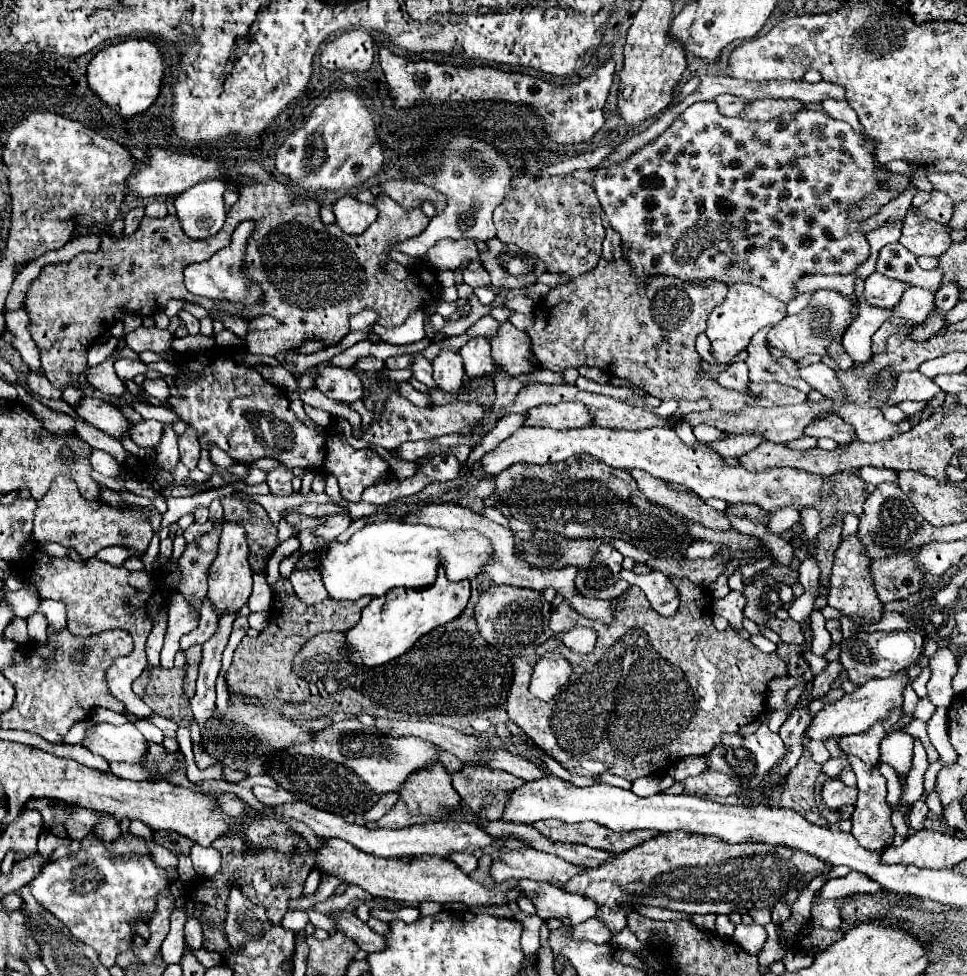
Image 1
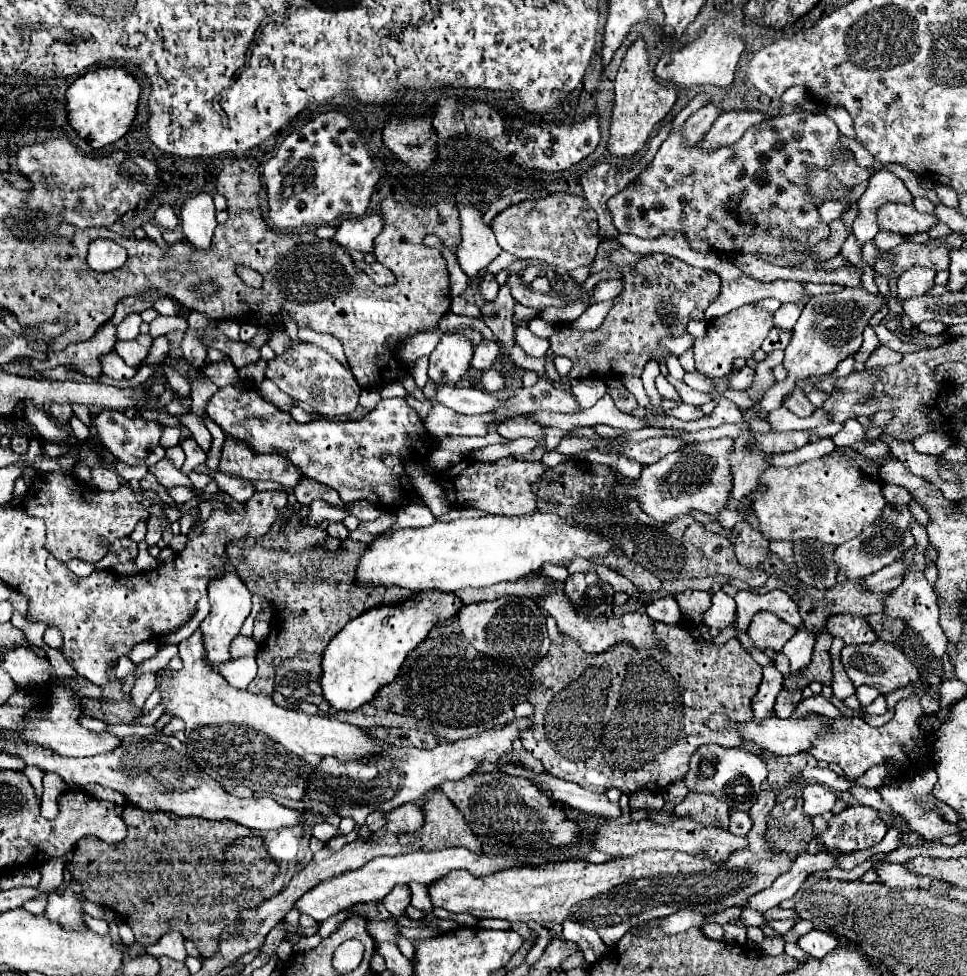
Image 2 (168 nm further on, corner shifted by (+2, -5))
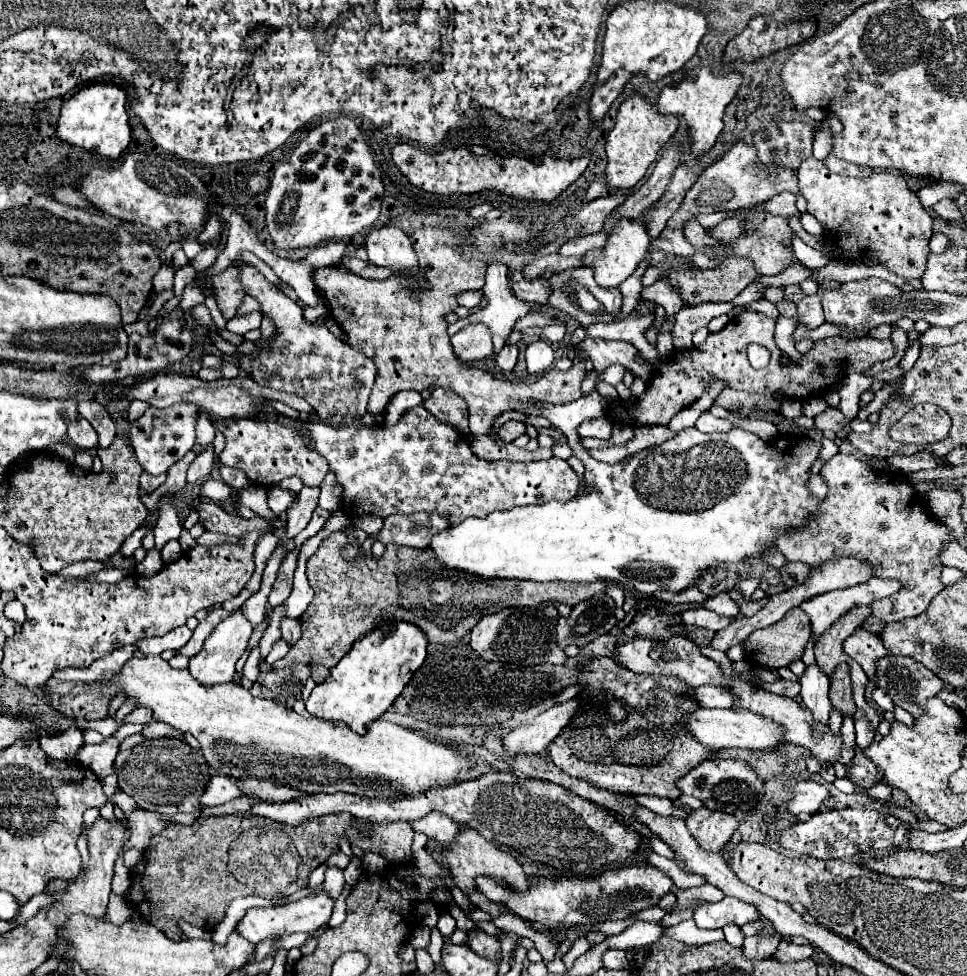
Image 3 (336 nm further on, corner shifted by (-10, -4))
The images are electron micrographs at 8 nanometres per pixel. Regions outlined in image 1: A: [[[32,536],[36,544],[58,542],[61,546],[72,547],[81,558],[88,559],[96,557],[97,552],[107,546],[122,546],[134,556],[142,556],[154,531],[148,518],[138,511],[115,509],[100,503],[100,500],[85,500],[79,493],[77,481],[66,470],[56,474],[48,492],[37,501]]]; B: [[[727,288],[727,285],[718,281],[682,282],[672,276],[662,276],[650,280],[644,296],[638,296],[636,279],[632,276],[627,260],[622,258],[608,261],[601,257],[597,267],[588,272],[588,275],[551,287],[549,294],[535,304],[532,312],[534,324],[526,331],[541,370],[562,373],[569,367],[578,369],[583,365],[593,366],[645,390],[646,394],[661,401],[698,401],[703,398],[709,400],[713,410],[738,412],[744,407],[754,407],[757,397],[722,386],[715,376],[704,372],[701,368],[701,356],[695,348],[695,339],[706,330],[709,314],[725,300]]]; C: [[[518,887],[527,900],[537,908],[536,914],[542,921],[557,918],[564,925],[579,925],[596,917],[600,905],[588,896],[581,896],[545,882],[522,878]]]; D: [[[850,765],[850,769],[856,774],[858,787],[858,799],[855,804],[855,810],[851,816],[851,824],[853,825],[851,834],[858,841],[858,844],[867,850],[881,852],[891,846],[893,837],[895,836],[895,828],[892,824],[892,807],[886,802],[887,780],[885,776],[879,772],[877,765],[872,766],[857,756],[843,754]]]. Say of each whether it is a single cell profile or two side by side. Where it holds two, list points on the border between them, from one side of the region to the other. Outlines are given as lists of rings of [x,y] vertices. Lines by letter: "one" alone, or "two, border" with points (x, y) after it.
A: one
B: one
C: one
D: one

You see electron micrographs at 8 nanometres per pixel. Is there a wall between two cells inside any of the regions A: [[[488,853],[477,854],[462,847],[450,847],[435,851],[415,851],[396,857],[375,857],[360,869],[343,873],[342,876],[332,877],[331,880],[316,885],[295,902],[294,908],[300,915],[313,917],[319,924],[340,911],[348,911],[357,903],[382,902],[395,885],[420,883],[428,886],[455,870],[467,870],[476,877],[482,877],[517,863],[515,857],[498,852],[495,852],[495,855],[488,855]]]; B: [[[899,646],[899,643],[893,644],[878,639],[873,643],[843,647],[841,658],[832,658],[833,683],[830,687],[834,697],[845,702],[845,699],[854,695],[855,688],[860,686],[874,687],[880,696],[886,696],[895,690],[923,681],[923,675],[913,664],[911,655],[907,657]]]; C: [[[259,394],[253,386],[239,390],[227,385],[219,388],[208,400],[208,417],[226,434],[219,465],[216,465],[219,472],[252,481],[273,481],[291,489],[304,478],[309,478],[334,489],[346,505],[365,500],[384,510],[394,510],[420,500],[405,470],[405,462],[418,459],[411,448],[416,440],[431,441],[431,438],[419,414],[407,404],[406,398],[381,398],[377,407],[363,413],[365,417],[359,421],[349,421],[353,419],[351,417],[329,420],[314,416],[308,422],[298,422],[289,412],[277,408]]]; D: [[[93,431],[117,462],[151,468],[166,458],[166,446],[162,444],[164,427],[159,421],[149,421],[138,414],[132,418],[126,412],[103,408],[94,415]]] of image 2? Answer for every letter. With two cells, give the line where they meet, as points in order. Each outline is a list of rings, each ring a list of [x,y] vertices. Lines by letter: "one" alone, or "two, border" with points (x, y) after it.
A: one
B: two, border (840, 659), (844, 671), (855, 687)
C: two, border (226, 434), (244, 441), (257, 450), (279, 452), (290, 460), (304, 477)
D: one

